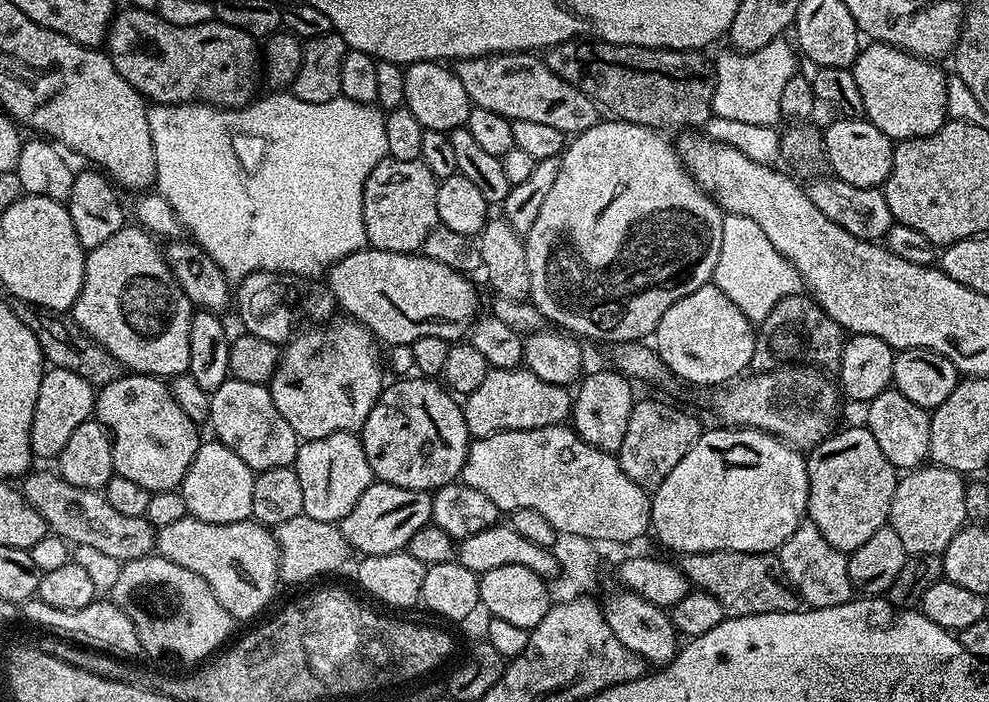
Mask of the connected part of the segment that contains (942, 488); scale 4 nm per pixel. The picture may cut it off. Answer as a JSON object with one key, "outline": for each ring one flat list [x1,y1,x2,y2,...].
{"outline":[[939,466,914,468,897,479,888,518,908,553,917,556,943,554,950,538,965,527,968,496,964,493,964,480,961,473]]}

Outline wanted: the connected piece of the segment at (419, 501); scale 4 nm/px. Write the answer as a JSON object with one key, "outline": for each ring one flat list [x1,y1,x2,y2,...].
{"outline":[[373,482,362,494,362,498,358,498,354,510,350,510,350,514,346,514,346,518,339,521,338,527,340,533,344,535,344,541,348,544,349,549,356,551,357,548,364,556,381,556,407,549,410,538,414,538,414,534,418,530,427,526,431,518,432,496,429,493,406,490,393,484]]}

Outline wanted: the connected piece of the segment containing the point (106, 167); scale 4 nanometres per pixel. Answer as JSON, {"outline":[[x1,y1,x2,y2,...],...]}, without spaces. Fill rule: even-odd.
{"outline":[[65,35,60,39,69,48,59,51,52,64,42,70,46,74,46,84,40,84,40,94,32,94,30,114,16,119,19,125,44,133,49,139,59,142,65,149,72,149,96,162,103,171,119,186,144,192,155,185,157,156,154,154,153,138,150,134,148,104,140,92,114,69,114,64,103,49,84,47]]}

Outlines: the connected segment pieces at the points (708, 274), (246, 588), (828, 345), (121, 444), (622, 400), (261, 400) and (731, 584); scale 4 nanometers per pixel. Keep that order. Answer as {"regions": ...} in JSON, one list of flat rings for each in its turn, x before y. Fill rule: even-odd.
{"regions":[[[615,118,607,119,601,119,585,132,571,137,570,143,559,157,558,179,554,181,550,194,546,194,546,202,542,202,542,210,534,221,534,226,526,233,524,248,532,287,530,300,544,315,545,321,552,323,553,320,556,323,553,325,559,326,565,333,575,334,580,338,589,336,592,340,601,340,605,346,611,346,631,340,647,341,655,333,662,314,666,314,666,310,670,310,670,306,674,306,678,298,686,298,686,294,694,294,694,290,713,283,712,275,718,266,718,254,722,250,722,222,725,213,694,182,694,178,684,169,684,163,675,147,671,143,667,144,657,129,641,124,627,124,626,121]],[[189,514,182,518,182,522,173,522,159,529,154,536,154,548,170,562,178,562,178,566,186,566,186,570,194,570,194,574,201,576,210,590,214,590,214,598,218,598,218,602,222,602,222,606,232,615,233,621,248,620,256,615,259,617,259,612,271,602,276,592,280,566,276,537,265,525,257,524,251,518,229,524,211,524]],[[797,294,794,296,783,296,782,299,766,314,764,320,759,321,755,329,756,341,754,342,754,354,750,365,753,373,772,372,781,366,811,366,821,370,839,369,844,341,846,339,845,329,840,327,821,304,817,304,808,294]],[[121,374,117,376,114,382,103,385,99,389,96,397,96,406,94,409,95,419,99,420,105,428,108,429,112,438,112,471,115,475,122,478,130,478,130,482,138,482,138,486,146,486,148,492,171,492,179,489,184,482,184,476,188,473,190,462,194,462,194,454,200,449,202,437,200,437,201,429,190,418,186,418,182,406,178,406,178,402,174,402,174,394,171,387,161,377,150,376,147,374]],[[613,368,587,373,573,399,572,426,588,444,604,452,617,453,626,434,627,423,636,401,631,381]],[[229,378,211,392,210,428,216,431,215,439,225,444,246,466,256,472,265,472,271,468,286,468,295,465,296,451,301,441,294,434,290,422,278,414,278,406,274,406,271,387,242,382]],[[690,552,683,557,682,567,689,585,716,598,729,617,797,611,798,597,785,580,784,571,775,555,766,552]]]}

